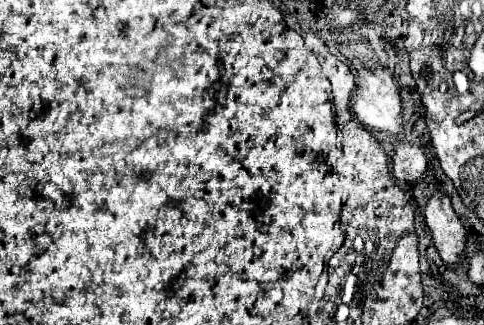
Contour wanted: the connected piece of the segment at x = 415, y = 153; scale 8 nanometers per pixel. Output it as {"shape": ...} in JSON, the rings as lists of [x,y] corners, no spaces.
{"shape":[[[404,140],[394,142],[392,152],[392,174],[402,182],[416,182],[426,172],[426,156],[418,146],[402,144]]]}

